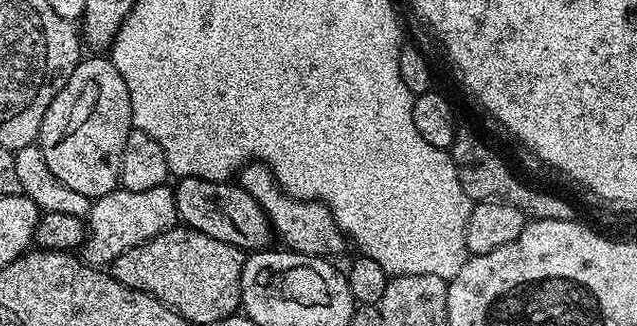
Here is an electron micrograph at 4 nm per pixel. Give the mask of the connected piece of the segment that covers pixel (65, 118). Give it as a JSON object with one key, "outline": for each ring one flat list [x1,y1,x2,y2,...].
{"outline":[[84,57,74,73,70,73,66,85,56,94,54,101,50,101,42,117,38,146,42,149,42,157,46,157,46,165,50,165,50,173,54,173,62,185,75,189,87,199,95,200,118,187,122,149,126,145,126,137,133,130,130,93,126,89,126,81,122,81,122,73,118,73,111,58]]}

